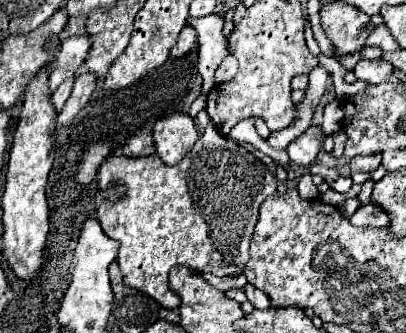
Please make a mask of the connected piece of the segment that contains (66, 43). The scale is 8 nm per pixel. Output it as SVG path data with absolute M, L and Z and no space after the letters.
M88 35L68 37L62 41L56 57L44 67L48 71L48 87L50 91L56 91L56 87L74 75L74 71L82 65L86 59L86 51L90 49Z

